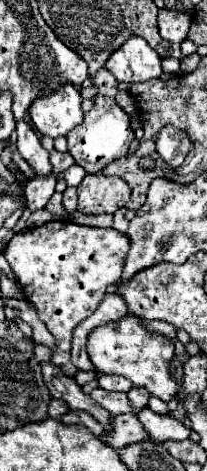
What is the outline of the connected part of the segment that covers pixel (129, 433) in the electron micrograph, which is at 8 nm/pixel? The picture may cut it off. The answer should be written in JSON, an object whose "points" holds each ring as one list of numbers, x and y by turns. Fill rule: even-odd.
{"points":[[129,413,113,415,113,429,109,431,109,435,105,435,107,445,111,445,117,451,133,443,143,443,149,439,151,437,147,435,147,431,143,431,143,425,139,423,137,415,129,415]]}

